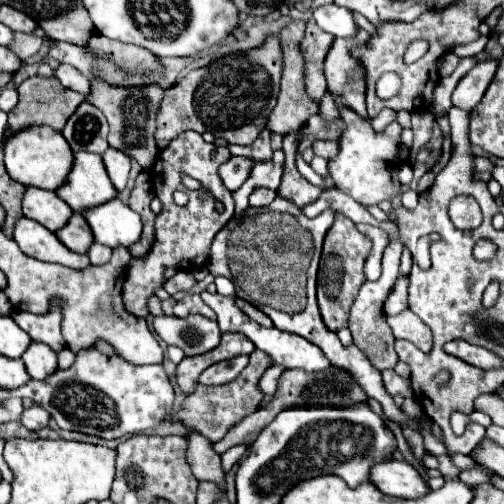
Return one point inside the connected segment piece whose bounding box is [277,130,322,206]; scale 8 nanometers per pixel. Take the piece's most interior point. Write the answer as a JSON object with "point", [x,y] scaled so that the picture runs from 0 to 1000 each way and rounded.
{"point":[581,371]}

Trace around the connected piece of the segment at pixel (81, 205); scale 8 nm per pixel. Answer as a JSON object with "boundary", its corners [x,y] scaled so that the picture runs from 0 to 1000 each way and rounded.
{"boundary":[[[153,302],[145,337],[113,377],[113,389],[129,397],[145,421],[165,425],[177,413],[192,413],[212,397],[232,393],[232,373],[220,365],[200,310]]]}

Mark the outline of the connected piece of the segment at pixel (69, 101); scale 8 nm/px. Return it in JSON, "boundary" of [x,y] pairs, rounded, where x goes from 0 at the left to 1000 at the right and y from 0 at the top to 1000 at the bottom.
{"boundary":[[[42,167],[34,179],[38,202],[18,222],[10,274],[62,250],[101,250],[121,262],[137,230],[165,202],[161,187],[133,183],[109,190],[109,183],[89,183],[85,167]]]}

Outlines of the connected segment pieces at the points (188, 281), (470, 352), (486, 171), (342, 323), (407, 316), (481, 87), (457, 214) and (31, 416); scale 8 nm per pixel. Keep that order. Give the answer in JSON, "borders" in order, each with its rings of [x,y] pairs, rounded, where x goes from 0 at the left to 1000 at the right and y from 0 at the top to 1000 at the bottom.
{"borders":[[[[355,536],[339,556],[331,556],[327,560],[327,575],[335,579],[335,583],[347,583],[347,579],[355,579],[355,575],[379,575],[383,567],[387,567],[387,548],[379,544],[379,540],[363,540],[363,536]]],[[[895,675],[883,683],[883,698],[899,702],[899,706],[911,706],[915,714],[923,714],[927,722],[938,722],[946,730],[958,730],[958,734],[974,734],[974,730],[994,730],[998,726],[998,714],[958,690],[958,687],[942,687],[942,683],[931,683],[923,675]]],[[[946,313],[942,317],[942,337],[946,337],[946,349],[962,361],[970,361],[978,353],[974,337],[978,337],[978,321],[970,313]]],[[[669,425],[661,448],[645,468],[633,544],[629,544],[629,603],[641,639],[657,659],[673,659],[692,643],[692,615],[700,607],[712,571],[724,560],[720,524],[732,504],[732,492],[736,492],[736,476],[720,468],[688,429]]],[[[800,615],[788,627],[766,625],[766,631],[786,673],[812,675],[839,698],[855,694],[859,663],[851,647],[839,635],[831,635],[815,615]]],[[[966,119],[966,123],[950,123],[942,127],[907,167],[903,183],[899,183],[899,210],[907,214],[923,214],[927,222],[935,214],[942,214],[942,206],[950,206],[950,198],[958,194],[966,171],[974,167],[982,143],[986,143],[990,123],[986,119]]],[[[907,389],[891,409],[891,429],[907,452],[946,452],[954,444],[954,415],[935,389]]],[[[62,806],[62,810],[54,810],[50,817],[46,817],[46,845],[50,849],[58,849],[58,853],[81,853],[81,849],[89,849],[89,845],[97,845],[97,821],[85,813],[85,810],[77,810],[77,806]]]]}

